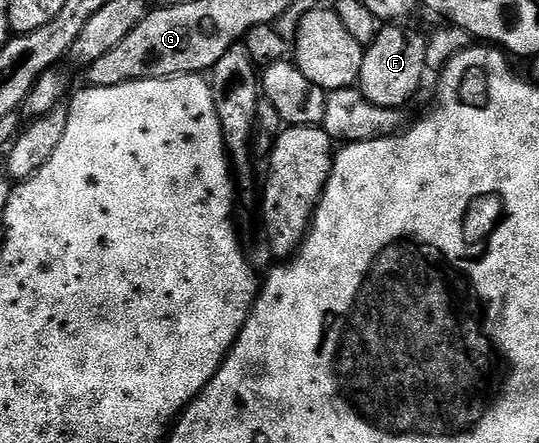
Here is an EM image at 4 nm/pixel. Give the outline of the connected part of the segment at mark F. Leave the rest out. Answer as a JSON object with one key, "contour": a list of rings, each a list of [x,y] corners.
{"contour":[[[390,23],[379,28],[377,35],[365,46],[362,55],[362,66],[358,72],[357,88],[372,105],[381,109],[401,110],[418,93],[422,85],[422,76],[428,73],[426,67],[427,38],[417,37],[414,33]]]}

